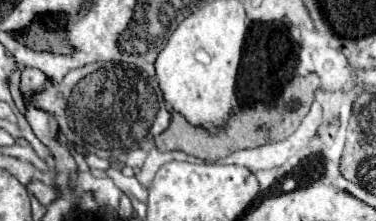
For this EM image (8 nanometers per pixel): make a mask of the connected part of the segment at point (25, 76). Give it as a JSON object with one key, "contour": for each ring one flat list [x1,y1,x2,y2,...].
{"contour":[[27,67,21,71,21,91,23,93,31,93,31,91,39,91,39,87,43,87,47,81,45,73,33,67]]}

